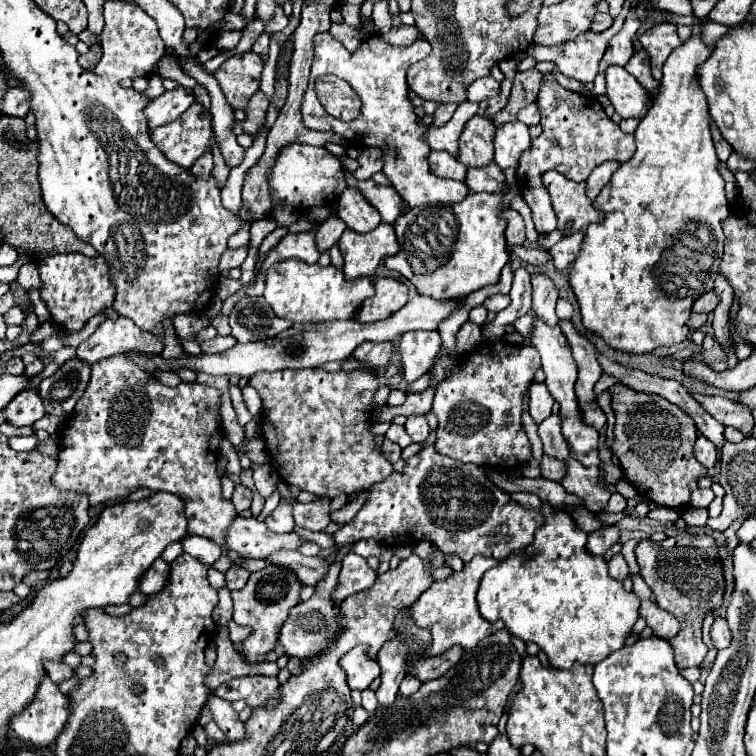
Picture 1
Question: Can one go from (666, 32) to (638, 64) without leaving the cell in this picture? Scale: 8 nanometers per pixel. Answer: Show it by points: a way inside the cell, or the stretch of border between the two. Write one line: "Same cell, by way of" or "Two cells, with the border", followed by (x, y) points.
Two cells, with the border (643, 48), (644, 52), (648, 53), (648, 58), (650, 59), (650, 66), (653, 77), (655, 79), (660, 80)

